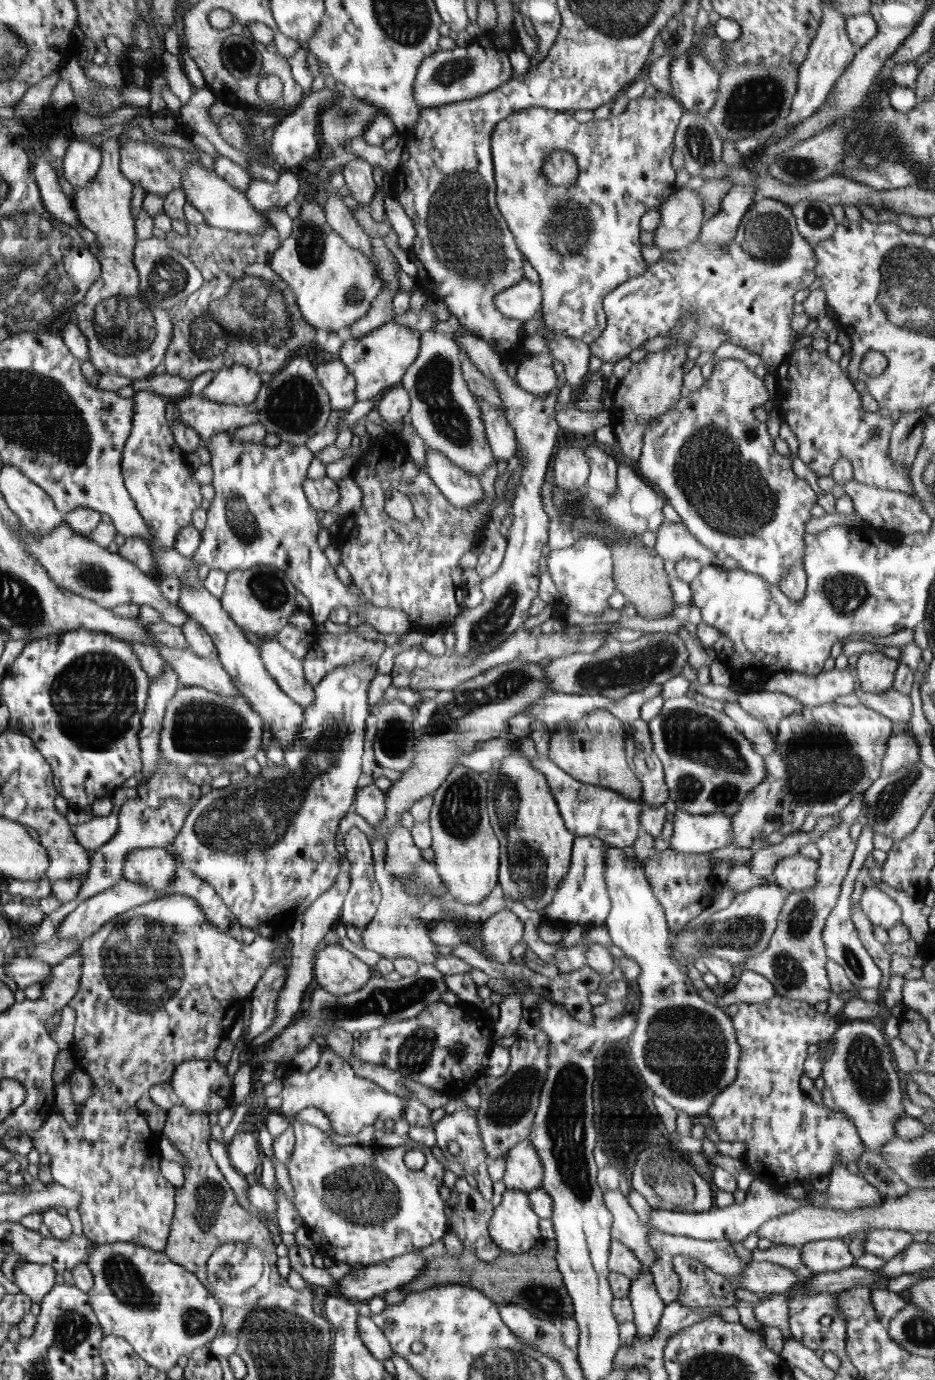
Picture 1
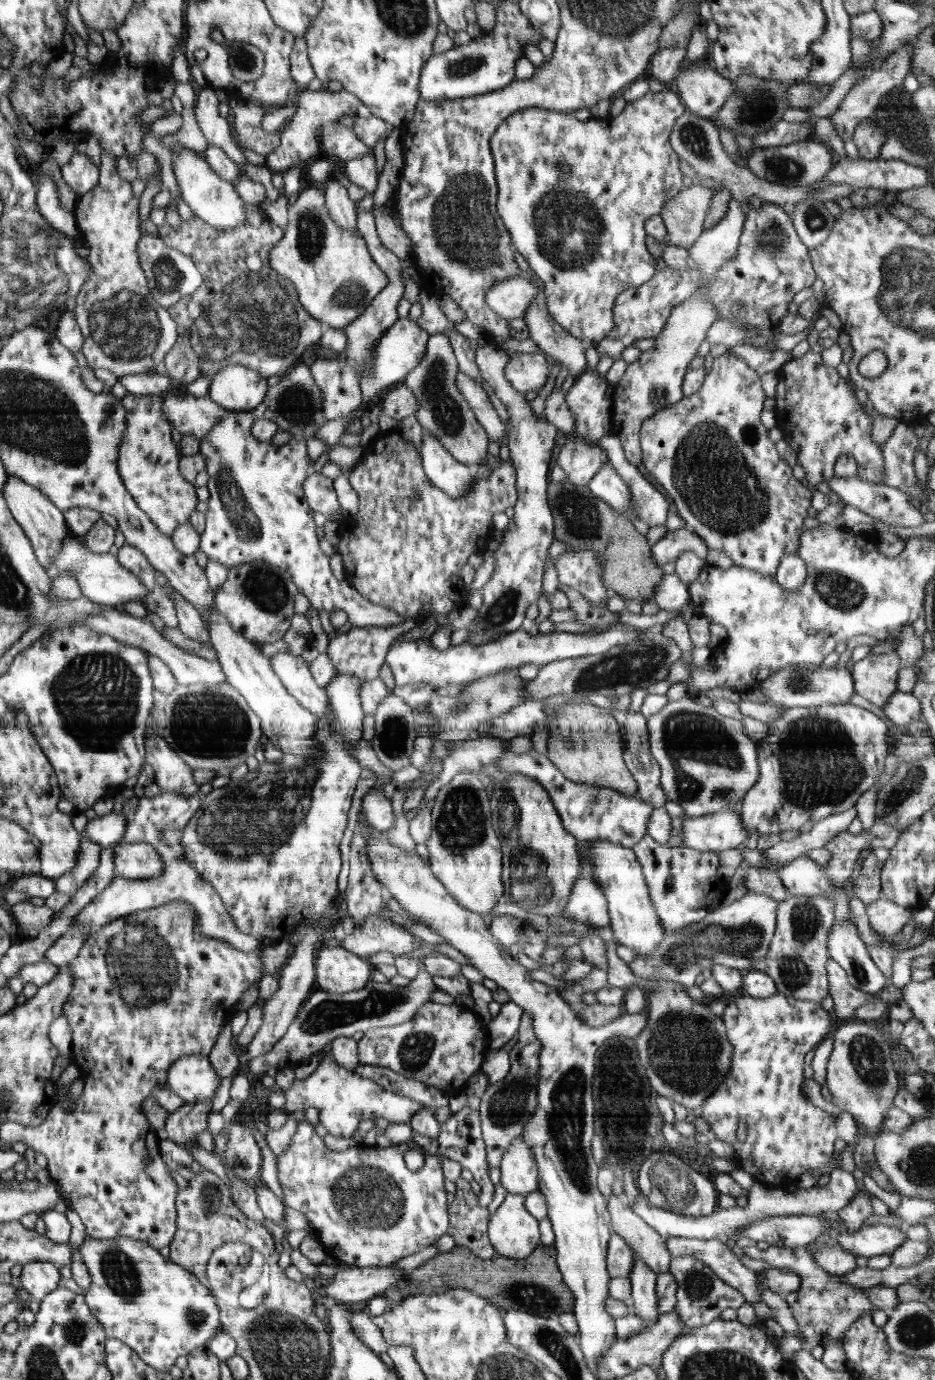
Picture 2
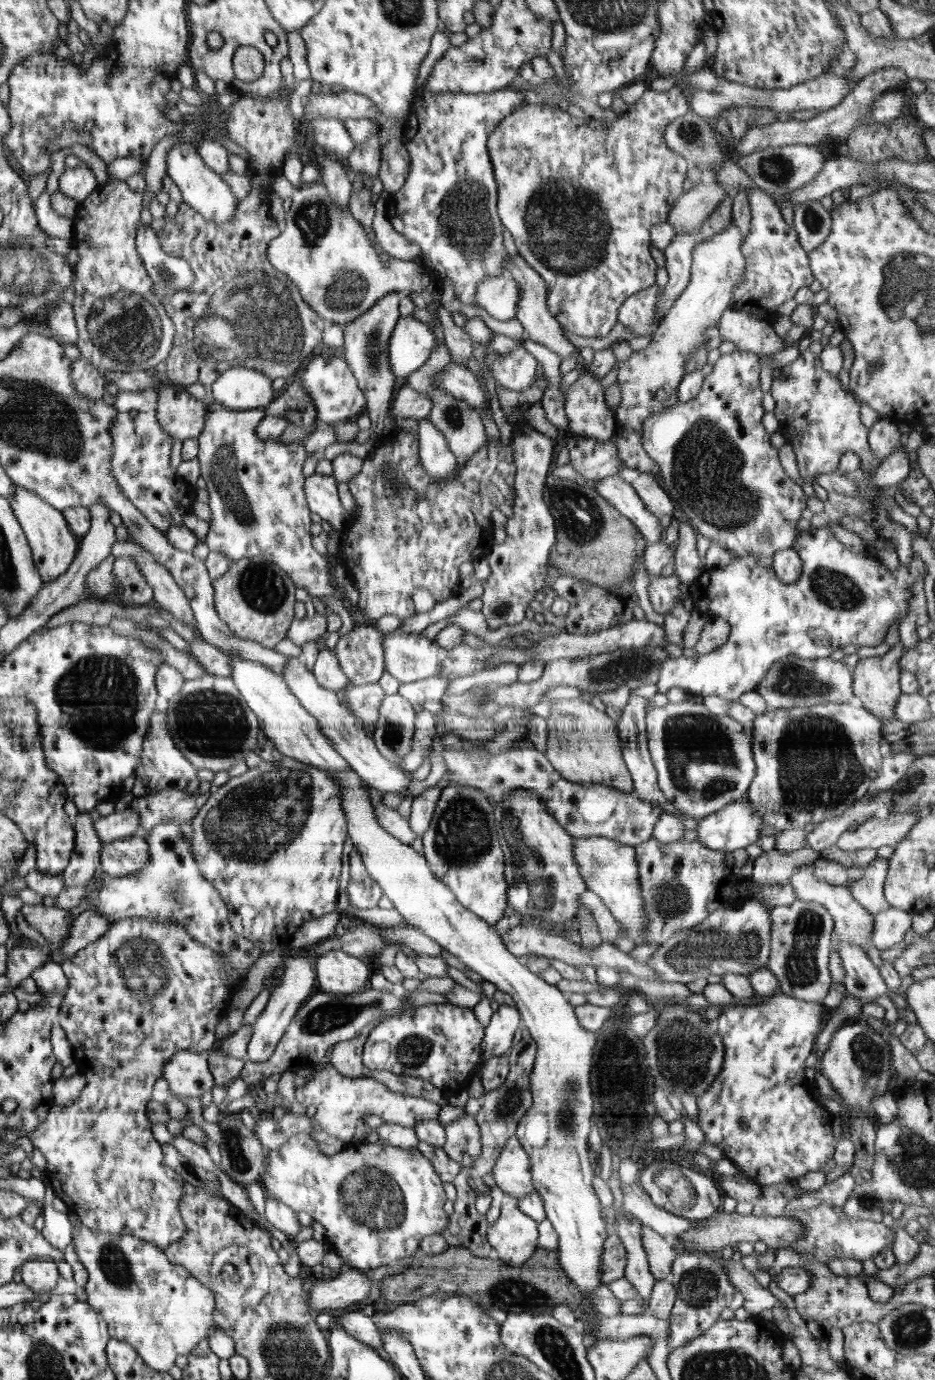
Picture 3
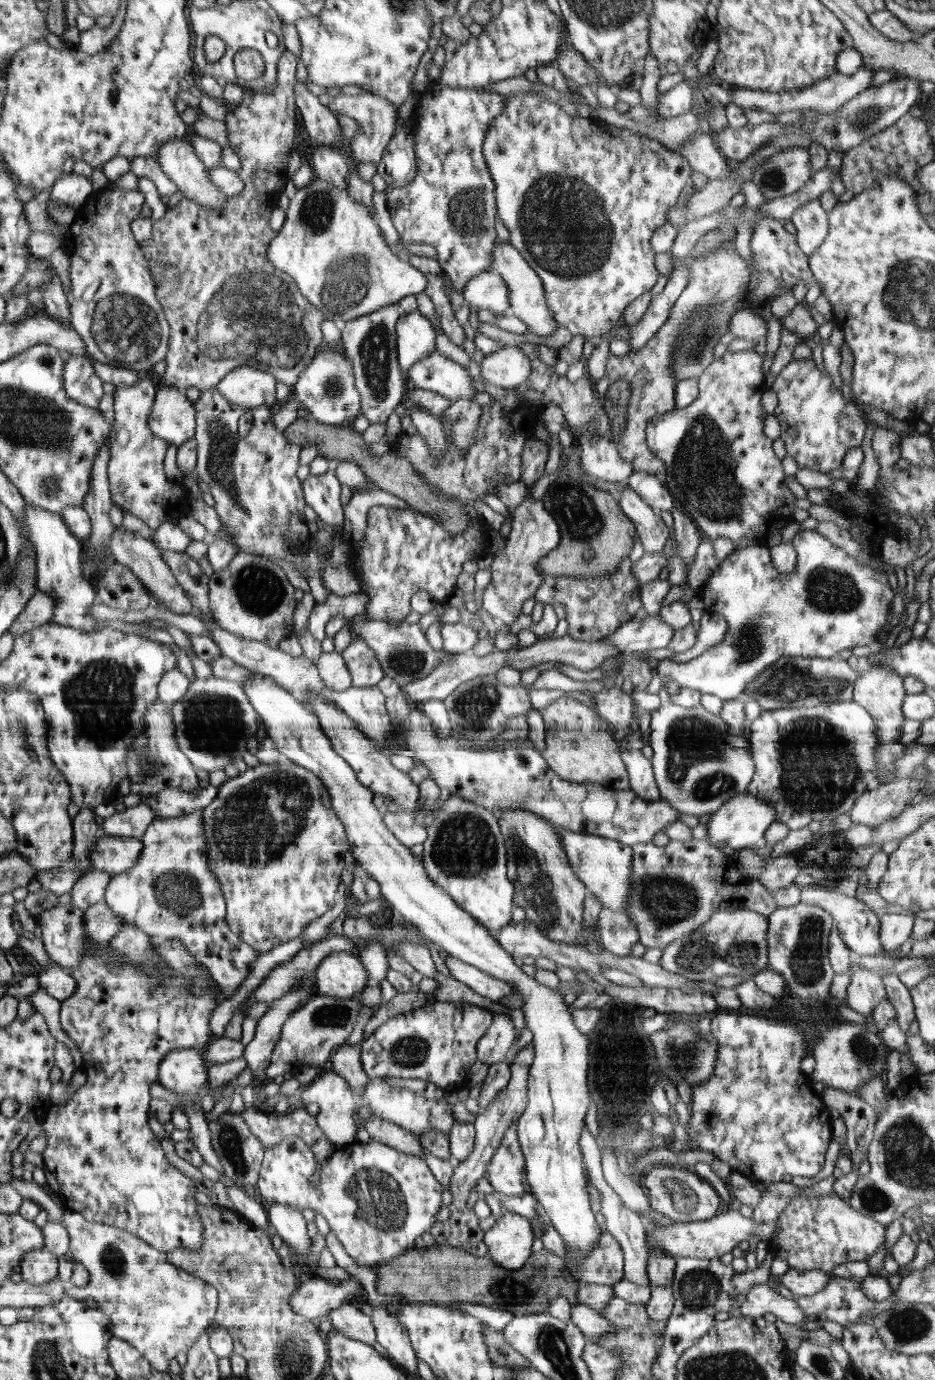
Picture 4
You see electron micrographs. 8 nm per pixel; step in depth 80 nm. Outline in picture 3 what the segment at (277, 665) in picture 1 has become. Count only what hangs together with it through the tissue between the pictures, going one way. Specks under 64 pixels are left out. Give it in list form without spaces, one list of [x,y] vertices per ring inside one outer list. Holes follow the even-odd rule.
[[[291,656],[287,663],[286,668],[284,668],[283,680],[289,686],[291,693],[295,694],[300,704],[310,714],[313,714],[314,718],[318,719],[321,733],[329,738],[335,751],[346,760],[354,772],[358,773],[361,780],[368,782],[368,788],[375,788],[382,793],[403,792],[405,797],[409,795],[407,786],[411,779],[406,777],[405,771],[399,765],[388,762],[380,754],[373,738],[360,725],[358,718],[350,713],[347,707],[340,704],[339,693],[320,686],[313,674],[306,670],[307,666],[301,656]]]

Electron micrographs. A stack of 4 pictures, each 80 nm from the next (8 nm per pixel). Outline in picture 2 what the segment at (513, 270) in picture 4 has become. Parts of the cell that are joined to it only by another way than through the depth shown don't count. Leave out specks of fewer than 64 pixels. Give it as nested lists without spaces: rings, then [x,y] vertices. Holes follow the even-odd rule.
[[[520,272],[519,275],[532,281],[539,288],[539,293],[530,303],[523,317],[528,327],[529,337],[547,356],[564,364],[570,376],[579,377],[589,369],[584,353],[587,344],[574,338],[550,316],[543,293],[543,282],[537,278],[537,275],[534,272],[533,274]]]

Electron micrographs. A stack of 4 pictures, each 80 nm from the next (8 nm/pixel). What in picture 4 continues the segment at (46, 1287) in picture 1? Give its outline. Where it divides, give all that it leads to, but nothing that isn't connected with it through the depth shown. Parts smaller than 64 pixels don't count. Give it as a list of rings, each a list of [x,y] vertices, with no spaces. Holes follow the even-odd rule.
[[[46,1248],[29,1250],[20,1264],[20,1274],[26,1282],[46,1284],[58,1276],[58,1256]]]

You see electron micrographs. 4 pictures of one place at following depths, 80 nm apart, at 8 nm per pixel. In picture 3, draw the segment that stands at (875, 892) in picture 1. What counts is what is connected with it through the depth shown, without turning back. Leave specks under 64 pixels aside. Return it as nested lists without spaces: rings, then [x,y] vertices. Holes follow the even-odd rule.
[[[890,907],[874,914],[872,942],[880,951],[888,950],[904,940],[911,929],[913,914]]]

